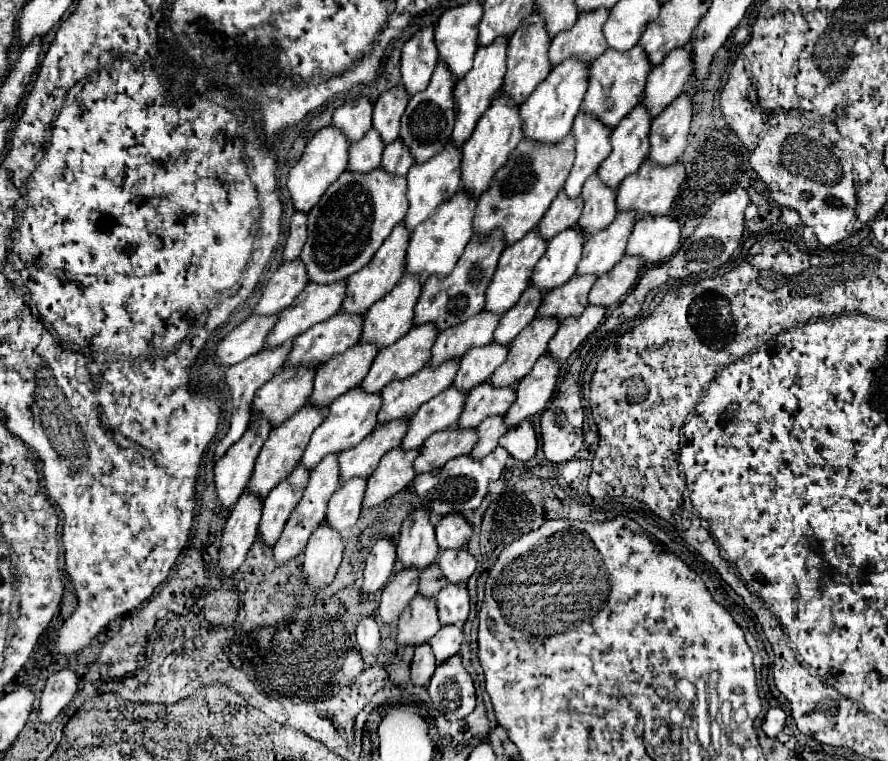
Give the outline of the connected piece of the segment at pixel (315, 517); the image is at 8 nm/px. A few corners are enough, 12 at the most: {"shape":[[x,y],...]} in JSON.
{"shape":[[338,453],[312,469],[274,545],[278,563],[306,549],[340,487]]}

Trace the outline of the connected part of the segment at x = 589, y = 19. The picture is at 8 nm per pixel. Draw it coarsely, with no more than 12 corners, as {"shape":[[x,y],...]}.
{"shape":[[608,9],[580,13],[550,43],[550,63],[594,61],[608,45]]}

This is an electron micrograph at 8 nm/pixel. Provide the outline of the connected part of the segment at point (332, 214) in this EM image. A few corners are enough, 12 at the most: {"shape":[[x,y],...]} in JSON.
{"shape":[[344,171],[308,213],[310,281],[362,269],[408,211],[406,177]]}

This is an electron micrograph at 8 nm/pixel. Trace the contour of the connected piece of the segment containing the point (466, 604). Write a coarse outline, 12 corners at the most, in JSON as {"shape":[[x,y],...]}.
{"shape":[[446,583],[436,595],[442,625],[464,625],[466,583]]}

